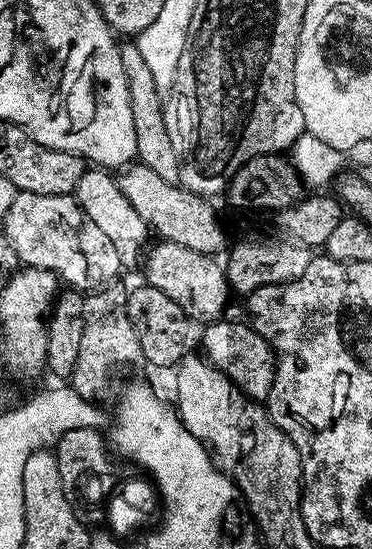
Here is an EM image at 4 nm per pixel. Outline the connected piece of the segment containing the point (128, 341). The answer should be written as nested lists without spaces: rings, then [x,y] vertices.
[[[110,284],[96,292],[84,295],[83,337],[79,343],[79,357],[75,359],[75,372],[71,385],[79,396],[90,400],[101,400],[113,386],[113,377],[124,366],[133,366],[142,361],[139,336],[135,336],[135,324],[127,316],[129,290]]]

